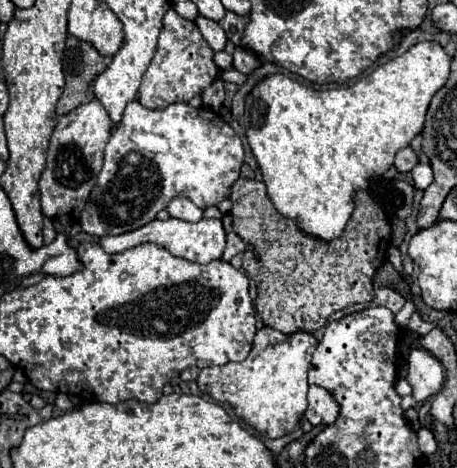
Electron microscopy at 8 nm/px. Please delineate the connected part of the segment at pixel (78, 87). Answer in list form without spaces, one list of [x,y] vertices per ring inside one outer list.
[[[73,36],[67,38],[63,74],[65,74],[65,92],[57,102],[57,114],[63,116],[75,110],[79,104],[91,102],[95,78],[111,64],[109,56],[101,56],[91,44],[81,42]]]

